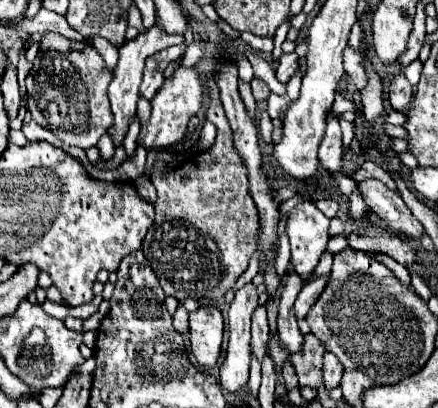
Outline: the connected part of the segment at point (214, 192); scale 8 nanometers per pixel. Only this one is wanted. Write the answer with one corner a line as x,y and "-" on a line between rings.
209,77
207,87
211,95
207,119
217,125
215,143
209,151
189,155
169,173
161,173
163,161
155,163
151,173
157,189
155,221
141,247
165,295
179,301
187,297
221,301
259,247
259,215
255,215
255,205
251,203
247,167
243,167
243,157
235,151
233,131
221,107
217,85

